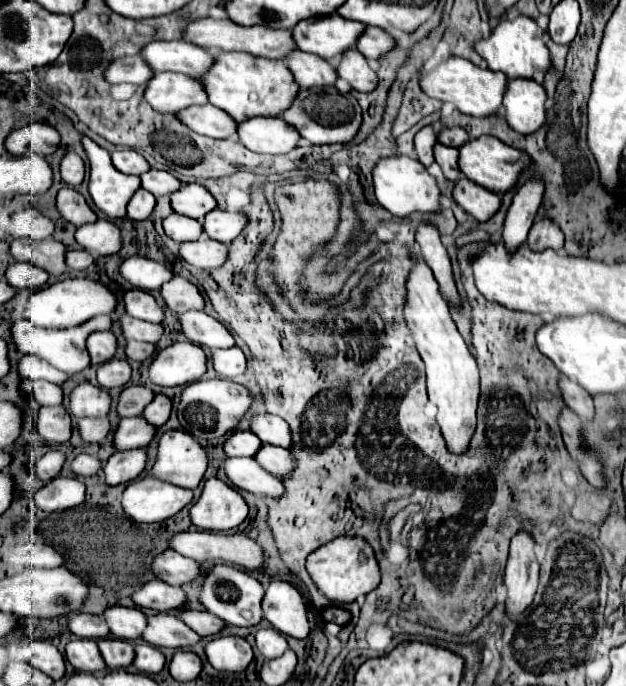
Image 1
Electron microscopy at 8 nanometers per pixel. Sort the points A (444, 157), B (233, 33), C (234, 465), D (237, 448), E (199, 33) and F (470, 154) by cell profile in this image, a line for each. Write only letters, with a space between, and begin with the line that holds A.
A
B E
C
D
F

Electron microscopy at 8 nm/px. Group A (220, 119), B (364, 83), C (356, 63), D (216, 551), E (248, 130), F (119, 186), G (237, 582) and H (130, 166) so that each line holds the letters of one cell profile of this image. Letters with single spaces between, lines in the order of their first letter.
A
B C
D
E
F
G
H

